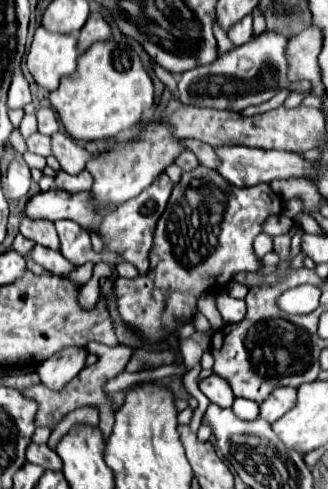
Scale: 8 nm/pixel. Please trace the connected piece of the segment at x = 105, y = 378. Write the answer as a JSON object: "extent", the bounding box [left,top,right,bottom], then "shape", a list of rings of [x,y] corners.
{"extent":[21,343,131,439],"shape":[[[89,343],[85,347],[89,353],[97,353],[99,355],[99,361],[91,367],[85,367],[75,379],[71,379],[63,391],[49,391],[47,387],[43,385],[33,385],[29,389],[21,389],[21,395],[23,397],[29,397],[29,399],[35,399],[35,403],[39,405],[37,407],[37,415],[35,415],[35,425],[37,427],[49,427],[51,431],[59,425],[59,421],[79,409],[79,407],[97,407],[99,409],[99,429],[103,433],[103,439],[109,439],[111,437],[111,431],[113,431],[113,421],[115,421],[115,409],[113,409],[113,401],[111,401],[111,395],[105,391],[105,385],[115,379],[119,373],[125,371],[129,359],[131,359],[131,349],[125,347],[125,345],[115,345],[115,347],[107,347],[103,343]]]}

